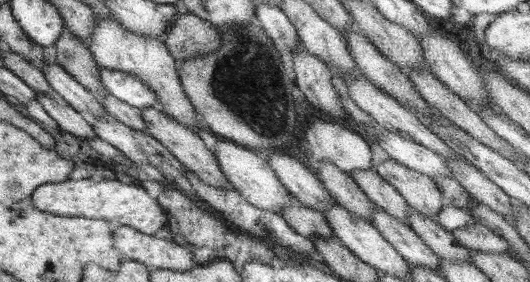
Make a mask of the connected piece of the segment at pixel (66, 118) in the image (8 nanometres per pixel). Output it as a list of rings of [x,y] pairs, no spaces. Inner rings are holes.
[[[37,92],[37,94],[37,101],[56,120],[62,130],[86,140],[96,135],[90,123],[83,117],[83,114],[79,113],[75,108],[68,104],[62,105],[58,103],[58,100],[48,97],[46,93]]]

